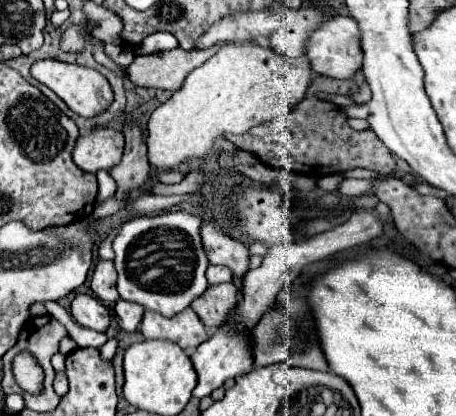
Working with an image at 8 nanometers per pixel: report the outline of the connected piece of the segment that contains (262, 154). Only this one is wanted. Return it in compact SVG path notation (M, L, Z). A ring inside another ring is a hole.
M309 93L309 97L291 111L291 139L289 139L289 117L279 117L269 123L261 123L253 129L249 129L243 135L229 137L229 141L243 149L253 153L261 163L269 167L283 167L287 171L299 171L307 175L331 175L331 173L345 173L355 167L373 169L379 175L395 175L397 163L389 149L377 139L373 131L355 131L347 123L345 111L341 111L339 105L331 101L319 99L315 93ZM315 103L319 105L315 113Z

